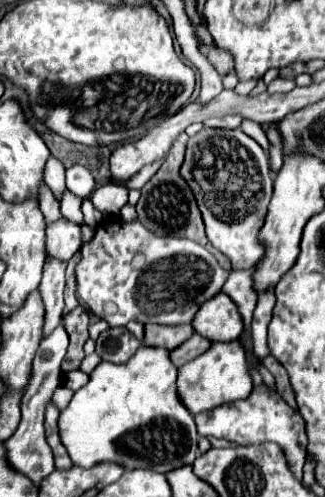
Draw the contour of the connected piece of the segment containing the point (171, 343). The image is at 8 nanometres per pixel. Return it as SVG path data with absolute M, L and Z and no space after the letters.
M153 323L145 325L145 337L143 345L145 347L161 347L161 349L173 349L187 341L193 335L191 325L181 325L181 327L157 327Z

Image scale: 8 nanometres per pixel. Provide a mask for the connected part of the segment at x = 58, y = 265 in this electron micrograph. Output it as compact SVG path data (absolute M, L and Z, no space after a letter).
M47 255L43 265L43 279L39 285L43 303L45 303L45 325L43 335L49 335L59 323L63 315L63 289L65 289L65 269L67 261Z

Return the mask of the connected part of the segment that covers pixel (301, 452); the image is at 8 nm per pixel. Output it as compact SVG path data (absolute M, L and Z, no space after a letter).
M261 383L253 387L251 395L247 399L239 399L233 403L225 403L213 411L205 411L195 417L199 435L213 435L217 439L235 441L239 445L257 445L257 443L277 443L293 471L293 475L301 481L303 479L303 465L305 465L305 449L307 449L307 435L305 435L305 423L303 417L293 411L281 395L271 389L267 383Z

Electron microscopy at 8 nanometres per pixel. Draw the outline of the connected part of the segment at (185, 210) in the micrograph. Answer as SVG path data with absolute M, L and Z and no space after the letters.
M179 135L179 139L173 143L165 163L161 165L161 169L143 185L141 189L141 197L135 205L137 209L137 215L139 215L139 221L153 233L157 235L171 235L171 237L185 237L185 239L191 239L191 241L197 241L199 245L207 247L211 253L217 255L217 261L221 263L223 269L231 269L231 263L225 255L217 253L209 239L205 237L205 225L203 225L203 219L201 219L201 211L197 207L197 201L193 197L193 191L191 187L187 185L187 181L181 177L181 165L183 165L183 157L185 157L185 143L187 143L187 135Z

